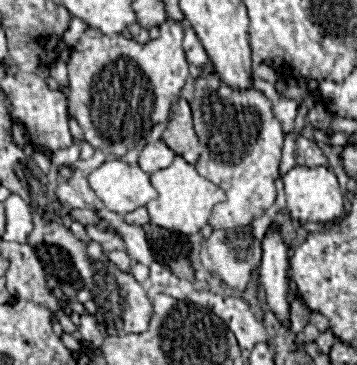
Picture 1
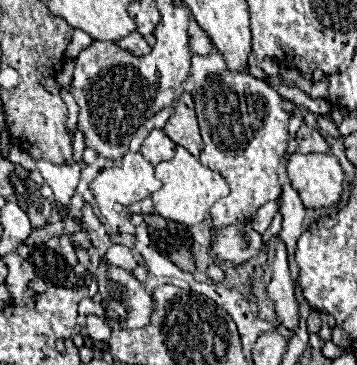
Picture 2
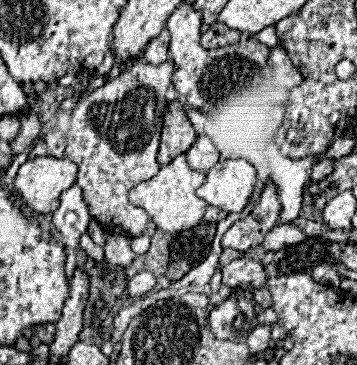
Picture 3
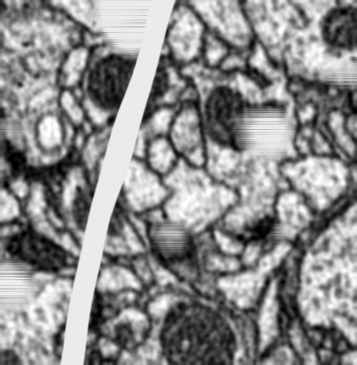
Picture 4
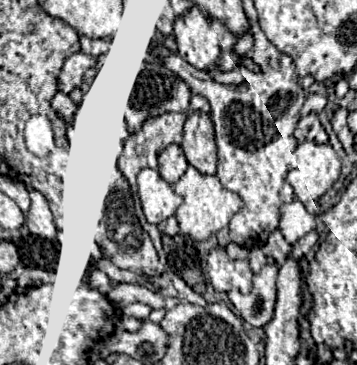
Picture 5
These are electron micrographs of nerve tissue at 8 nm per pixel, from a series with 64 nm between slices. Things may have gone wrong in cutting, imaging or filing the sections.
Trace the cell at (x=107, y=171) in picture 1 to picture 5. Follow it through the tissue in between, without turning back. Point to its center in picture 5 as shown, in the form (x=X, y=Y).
(x=158, y=201)

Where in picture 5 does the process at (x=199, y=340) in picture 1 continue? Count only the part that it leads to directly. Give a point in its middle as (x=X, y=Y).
(x=209, y=359)

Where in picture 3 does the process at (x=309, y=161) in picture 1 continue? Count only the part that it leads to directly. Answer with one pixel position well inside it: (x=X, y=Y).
(x=52, y=145)

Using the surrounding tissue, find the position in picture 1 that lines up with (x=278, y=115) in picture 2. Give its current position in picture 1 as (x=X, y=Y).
(x=275, y=124)

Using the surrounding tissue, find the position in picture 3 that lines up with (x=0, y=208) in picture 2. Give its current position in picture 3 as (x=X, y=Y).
(x=354, y=199)

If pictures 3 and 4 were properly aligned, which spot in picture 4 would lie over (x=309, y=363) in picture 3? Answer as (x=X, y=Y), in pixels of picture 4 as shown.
(x=35, y=361)

